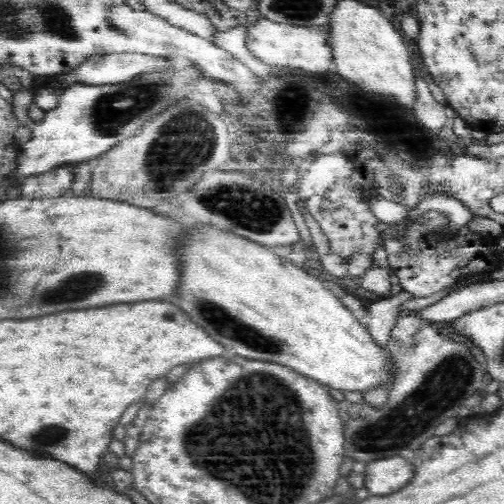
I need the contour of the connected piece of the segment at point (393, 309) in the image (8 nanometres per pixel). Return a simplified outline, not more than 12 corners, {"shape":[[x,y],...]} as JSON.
{"shape":[[401,291],[371,304],[366,324],[384,347],[396,326],[400,306],[414,298]]}

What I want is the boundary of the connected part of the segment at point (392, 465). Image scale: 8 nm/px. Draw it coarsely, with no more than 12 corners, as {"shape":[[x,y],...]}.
{"shape":[[400,455],[367,463],[365,488],[387,496],[410,483],[414,465]]}

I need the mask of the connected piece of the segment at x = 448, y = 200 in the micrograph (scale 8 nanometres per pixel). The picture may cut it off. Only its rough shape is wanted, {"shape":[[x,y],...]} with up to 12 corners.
{"shape":[[453,196],[420,200],[406,219],[416,222],[428,210],[448,216],[442,232],[459,230],[473,219]]}

